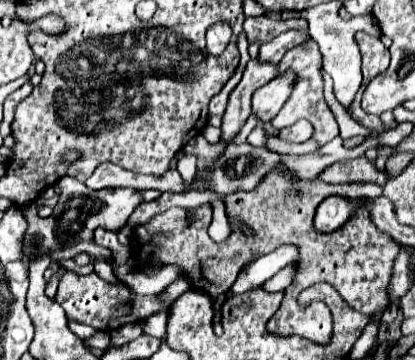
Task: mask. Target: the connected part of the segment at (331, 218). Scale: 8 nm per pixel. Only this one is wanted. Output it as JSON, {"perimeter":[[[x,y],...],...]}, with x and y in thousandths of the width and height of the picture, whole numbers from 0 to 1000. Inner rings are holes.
{"perimeter":[[[805,539],[766,567],[766,583],[757,594],[757,628],[786,644],[814,639],[814,628],[824,628],[824,617],[834,617],[843,594],[853,594],[853,561],[834,561],[834,550],[814,550],[814,539]]]}

